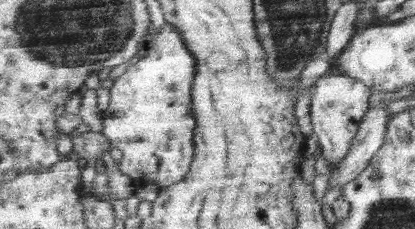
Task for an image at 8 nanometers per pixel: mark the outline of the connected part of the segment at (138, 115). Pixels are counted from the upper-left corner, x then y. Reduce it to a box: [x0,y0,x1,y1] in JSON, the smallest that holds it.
[102,22,197,189]

